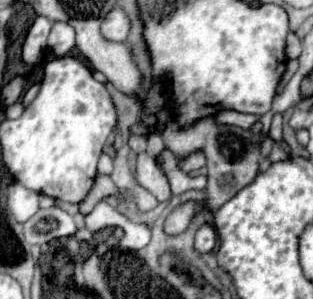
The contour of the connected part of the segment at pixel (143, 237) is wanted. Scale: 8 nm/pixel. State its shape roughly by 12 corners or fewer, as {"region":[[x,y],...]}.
{"region":[[126,221],[122,249],[140,249],[150,241],[146,223]]}

